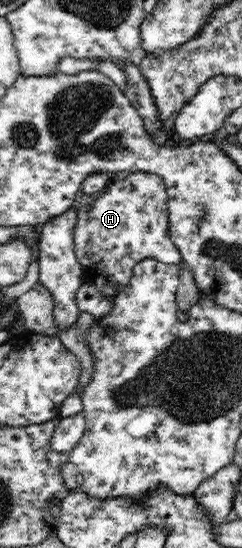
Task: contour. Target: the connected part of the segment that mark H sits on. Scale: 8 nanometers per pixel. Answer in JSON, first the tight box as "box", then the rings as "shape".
{"box":[73,172,180,297],"shape":[[[148,172],[113,178],[106,192],[77,210],[73,252],[83,269],[84,283],[97,286],[101,296],[116,297],[130,284],[134,266],[153,258],[179,264],[180,249],[169,233],[168,195],[163,179]]]}

